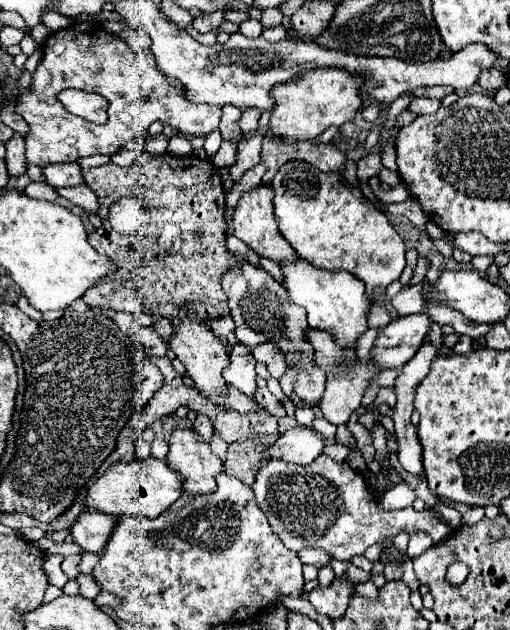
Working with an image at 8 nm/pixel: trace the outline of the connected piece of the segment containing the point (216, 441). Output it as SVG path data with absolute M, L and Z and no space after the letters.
M213 431L213 439L211 439L211 449L219 459L225 459L225 451L227 451L227 443L221 439L221 435L217 431Z

